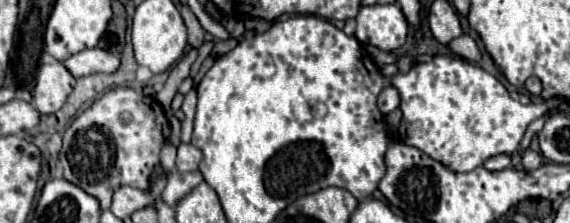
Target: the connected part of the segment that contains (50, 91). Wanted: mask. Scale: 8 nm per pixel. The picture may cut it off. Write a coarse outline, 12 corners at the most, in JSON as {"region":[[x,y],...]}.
{"region":[[63,63],[37,73],[33,103],[43,115],[65,105],[75,77]]}

